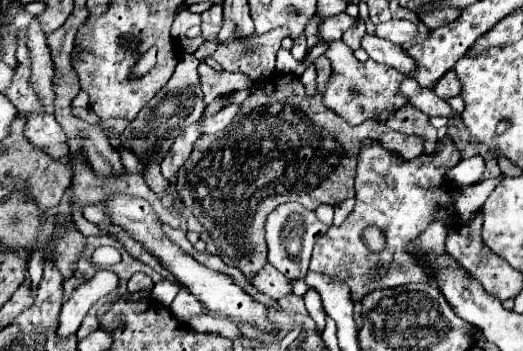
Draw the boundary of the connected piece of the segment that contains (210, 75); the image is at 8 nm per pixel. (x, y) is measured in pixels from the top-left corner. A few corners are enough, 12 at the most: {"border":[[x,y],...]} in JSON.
{"border":[[199,63],[207,105],[217,93],[249,89],[253,81],[241,73],[217,73]]}

